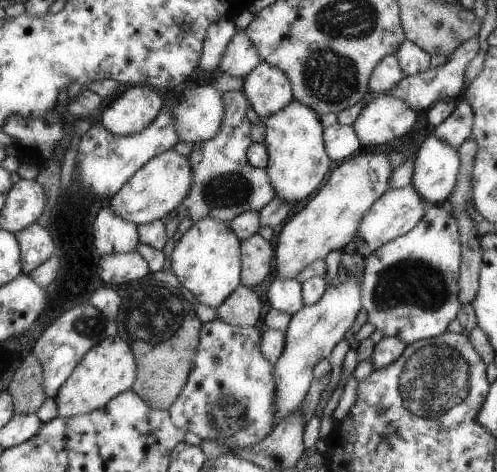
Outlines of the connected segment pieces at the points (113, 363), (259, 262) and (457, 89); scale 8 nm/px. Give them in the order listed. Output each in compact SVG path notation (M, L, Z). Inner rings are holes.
M120 334L105 338L100 344L86 352L80 364L74 368L66 382L58 389L54 397L58 416L86 414L96 408L106 406L111 398L132 388L136 372L136 359L128 342Z
M258 233L241 241L242 285L254 288L266 280L270 274L273 250L270 241Z
M474 36L471 39L463 42L450 54L450 58L447 58L446 64L444 66L438 66L436 68L429 68L420 74L415 74L414 76L405 76L403 79L400 79L400 82L396 83L396 86L392 86L388 92L366 92L362 102L367 105L372 100L376 100L379 96L393 96L394 98L400 98L402 102L406 102L408 106L412 107L412 110L416 112L422 112L422 110L429 110L429 108L436 104L440 100L448 100L448 98L458 98L464 92L467 84L464 79L464 72L470 64L470 60L478 54L480 49L480 41L478 36Z

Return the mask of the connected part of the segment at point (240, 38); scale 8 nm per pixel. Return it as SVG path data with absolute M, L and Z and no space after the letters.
M239 30L230 38L218 68L224 74L236 78L245 78L262 61L244 30Z

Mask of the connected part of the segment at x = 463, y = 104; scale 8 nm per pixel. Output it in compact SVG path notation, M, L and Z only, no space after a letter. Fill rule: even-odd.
M463 98L457 103L454 112L435 128L434 136L448 142L454 148L458 148L471 136L474 117L472 106Z

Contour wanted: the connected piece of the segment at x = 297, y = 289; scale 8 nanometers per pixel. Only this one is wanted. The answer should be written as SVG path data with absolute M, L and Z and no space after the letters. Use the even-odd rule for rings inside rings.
M275 278L266 294L272 309L288 312L291 316L304 306L302 283L296 279Z

